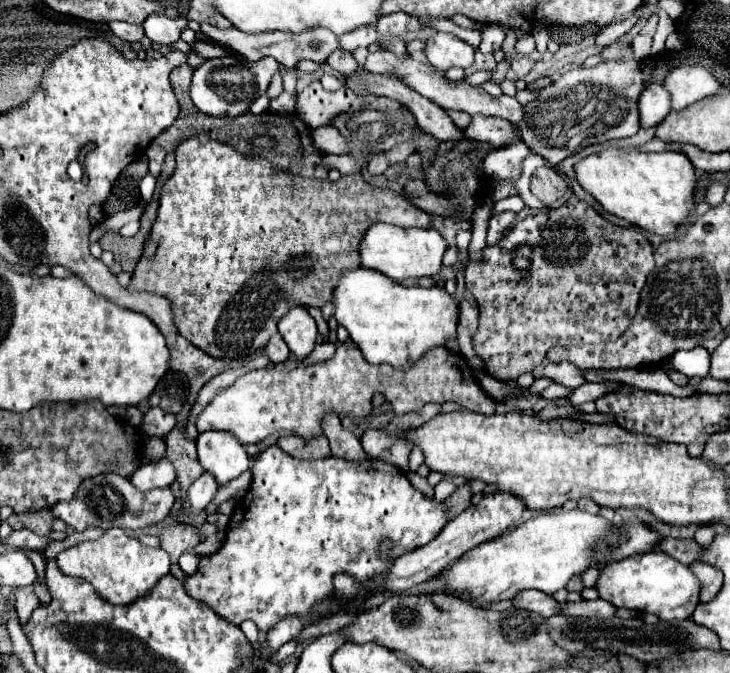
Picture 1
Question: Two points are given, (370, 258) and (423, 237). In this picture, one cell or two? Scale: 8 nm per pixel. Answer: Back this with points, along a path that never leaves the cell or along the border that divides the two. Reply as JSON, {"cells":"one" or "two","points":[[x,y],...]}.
{"cells":"one","points":[[413,250]]}

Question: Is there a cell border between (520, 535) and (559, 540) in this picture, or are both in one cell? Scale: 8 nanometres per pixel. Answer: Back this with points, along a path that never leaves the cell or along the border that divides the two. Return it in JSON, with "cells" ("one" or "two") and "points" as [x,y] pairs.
{"cells":"one","points":[[539,535]]}

